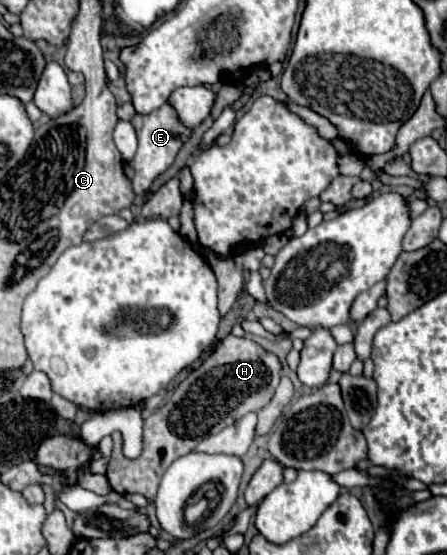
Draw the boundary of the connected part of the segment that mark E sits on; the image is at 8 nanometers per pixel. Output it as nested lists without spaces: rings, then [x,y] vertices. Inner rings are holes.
[[[165,103],[163,107],[151,111],[151,115],[139,115],[137,113],[131,119],[131,125],[135,127],[137,139],[139,139],[139,149],[137,149],[137,153],[135,153],[133,161],[131,161],[131,165],[135,169],[135,175],[133,175],[131,181],[133,181],[133,191],[137,195],[143,195],[143,193],[149,191],[155,177],[171,167],[171,163],[175,161],[175,155],[179,153],[183,143],[191,137],[191,129],[185,127],[179,121],[179,115],[175,115],[175,109],[169,103]]]

